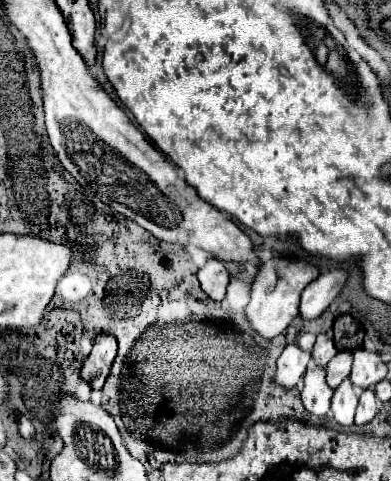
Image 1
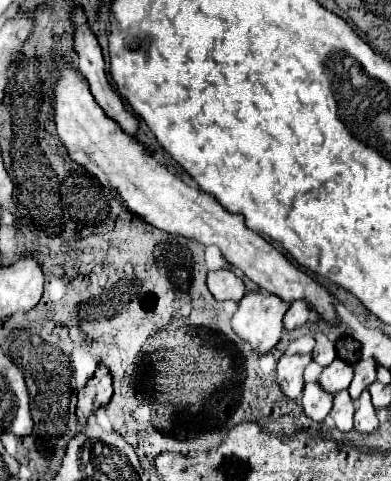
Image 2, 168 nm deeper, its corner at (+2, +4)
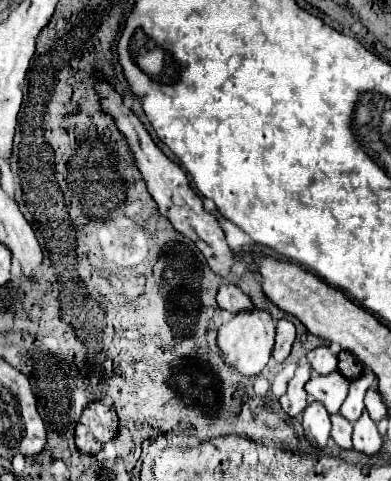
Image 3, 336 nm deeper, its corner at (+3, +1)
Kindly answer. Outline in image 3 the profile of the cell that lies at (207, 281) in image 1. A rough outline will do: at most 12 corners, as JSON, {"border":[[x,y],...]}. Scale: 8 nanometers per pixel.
{"border":[[236,284],[220,286],[216,302],[232,314],[252,310],[248,294]]}

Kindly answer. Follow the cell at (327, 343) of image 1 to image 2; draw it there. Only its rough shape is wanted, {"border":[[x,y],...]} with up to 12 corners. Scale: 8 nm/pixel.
{"border":[[315,333],[313,359],[327,367],[337,359],[335,343]]}

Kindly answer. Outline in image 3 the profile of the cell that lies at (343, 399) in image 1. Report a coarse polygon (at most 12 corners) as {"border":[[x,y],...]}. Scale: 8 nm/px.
{"border":[[332,414],[332,438],[344,450],[352,448],[352,424]]}

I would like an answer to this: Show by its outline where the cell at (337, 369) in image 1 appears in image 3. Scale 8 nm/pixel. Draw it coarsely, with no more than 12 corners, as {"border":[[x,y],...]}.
{"border":[[336,370],[312,376],[306,392],[336,414],[350,380]]}

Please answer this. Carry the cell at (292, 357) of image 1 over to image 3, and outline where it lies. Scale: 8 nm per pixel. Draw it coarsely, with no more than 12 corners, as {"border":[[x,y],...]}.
{"border":[[300,364],[280,396],[288,416],[298,416],[308,406],[304,384],[310,380],[310,364]]}

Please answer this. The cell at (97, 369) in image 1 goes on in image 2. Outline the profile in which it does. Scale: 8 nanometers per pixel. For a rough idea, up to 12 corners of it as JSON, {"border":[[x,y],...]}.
{"border":[[105,365],[79,391],[77,419],[105,407],[113,395],[111,375]]}

